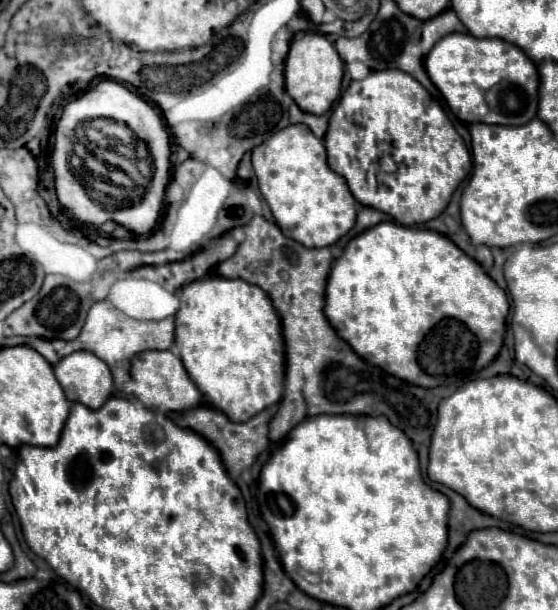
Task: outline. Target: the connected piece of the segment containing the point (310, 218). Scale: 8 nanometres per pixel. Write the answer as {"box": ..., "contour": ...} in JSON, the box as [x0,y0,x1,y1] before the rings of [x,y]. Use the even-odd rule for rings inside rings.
{"box":[252,124,356,248],"contour":[[[290,124],[256,146],[252,150],[252,166],[260,192],[284,236],[308,248],[324,248],[338,242],[354,226],[356,198],[346,180],[330,170],[324,142],[306,124]]]}

